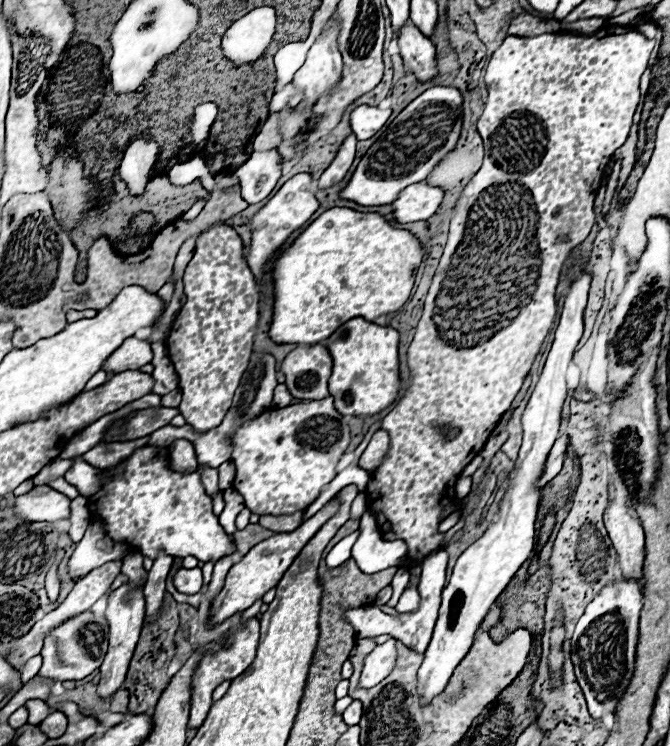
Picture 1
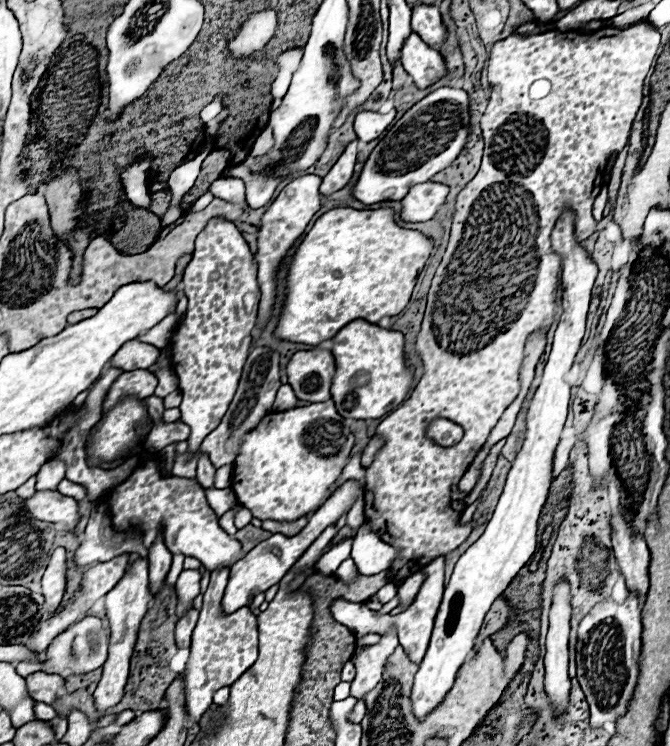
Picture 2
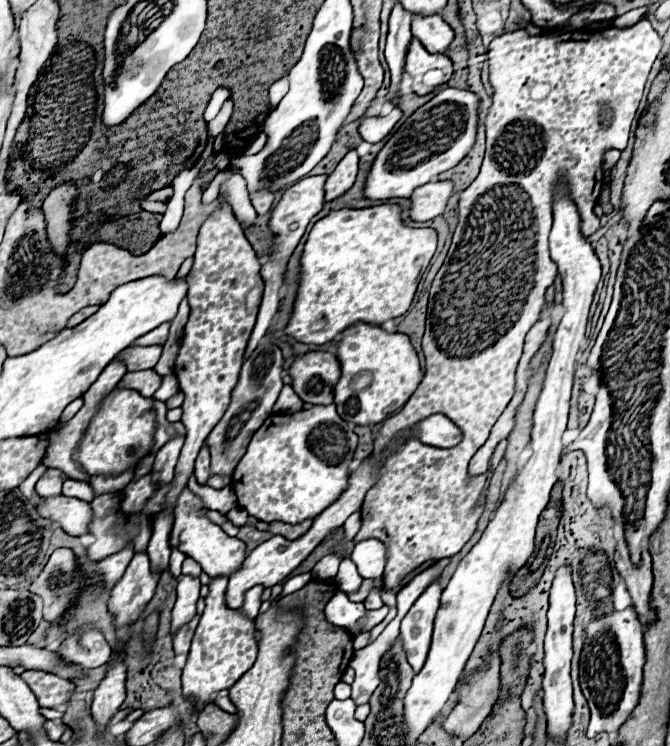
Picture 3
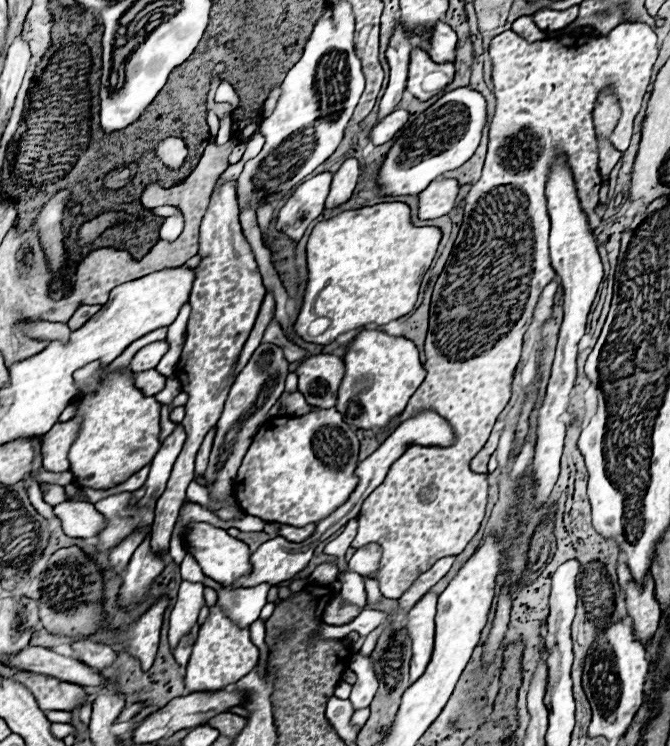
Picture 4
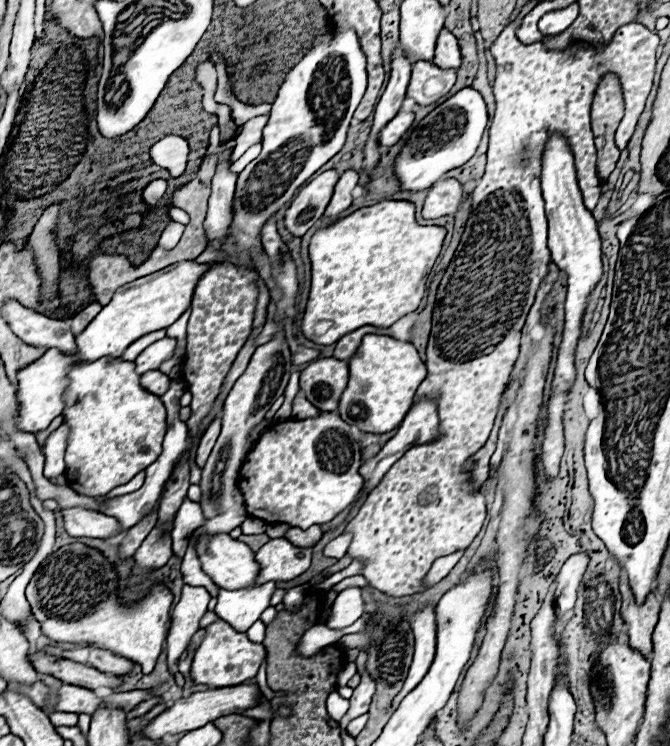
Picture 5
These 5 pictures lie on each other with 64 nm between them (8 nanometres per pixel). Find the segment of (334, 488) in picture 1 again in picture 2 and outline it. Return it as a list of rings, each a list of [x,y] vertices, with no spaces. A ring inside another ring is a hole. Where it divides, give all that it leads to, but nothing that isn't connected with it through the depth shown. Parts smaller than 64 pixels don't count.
[[[352,456],[350,462],[346,464],[342,476],[340,476],[340,482],[338,486],[342,486],[346,480],[358,480],[358,482],[364,482],[364,468],[360,466],[360,456]]]

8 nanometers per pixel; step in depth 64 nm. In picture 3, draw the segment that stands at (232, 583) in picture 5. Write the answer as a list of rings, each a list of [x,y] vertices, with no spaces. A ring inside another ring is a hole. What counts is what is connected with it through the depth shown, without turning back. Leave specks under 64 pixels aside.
[[[188,488],[180,494],[178,502],[176,502],[176,512],[174,512],[174,528],[172,528],[172,538],[170,544],[180,548],[186,556],[194,558],[202,570],[212,576],[212,578],[220,578],[226,576],[230,578],[232,572],[242,568],[242,562],[246,560],[248,552],[246,552],[246,544],[238,538],[228,536],[220,526],[212,524],[206,516],[200,514],[200,510],[206,510],[202,506],[202,500],[198,496],[194,496]]]

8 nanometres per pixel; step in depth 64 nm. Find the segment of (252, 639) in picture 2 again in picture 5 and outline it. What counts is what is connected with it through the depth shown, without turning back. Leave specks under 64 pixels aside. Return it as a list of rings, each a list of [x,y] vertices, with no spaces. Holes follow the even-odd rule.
[[[218,620],[206,628],[206,638],[202,640],[200,648],[194,654],[190,676],[196,684],[208,684],[216,688],[238,686],[244,684],[246,680],[252,680],[258,674],[258,668],[264,662],[264,658],[266,650],[262,644],[250,642],[244,632],[236,632],[230,624]]]

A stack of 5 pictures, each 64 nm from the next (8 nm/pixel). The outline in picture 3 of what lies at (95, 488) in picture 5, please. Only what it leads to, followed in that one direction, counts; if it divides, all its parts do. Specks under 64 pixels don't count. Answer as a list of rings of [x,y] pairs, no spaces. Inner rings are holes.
[[[114,388],[108,392],[98,412],[92,416],[84,438],[80,440],[76,452],[72,454],[74,462],[88,474],[88,476],[118,476],[136,464],[144,456],[152,452],[154,446],[154,430],[156,430],[156,412],[154,412],[154,398],[144,398],[130,388]]]

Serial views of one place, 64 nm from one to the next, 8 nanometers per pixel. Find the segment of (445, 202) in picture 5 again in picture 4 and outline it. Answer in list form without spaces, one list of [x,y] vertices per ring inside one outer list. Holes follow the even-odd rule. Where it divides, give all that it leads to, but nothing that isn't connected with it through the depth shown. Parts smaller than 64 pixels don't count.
[[[454,178],[434,180],[426,190],[420,192],[418,218],[420,220],[434,220],[434,218],[450,214],[454,210],[458,190],[460,190],[460,186]]]

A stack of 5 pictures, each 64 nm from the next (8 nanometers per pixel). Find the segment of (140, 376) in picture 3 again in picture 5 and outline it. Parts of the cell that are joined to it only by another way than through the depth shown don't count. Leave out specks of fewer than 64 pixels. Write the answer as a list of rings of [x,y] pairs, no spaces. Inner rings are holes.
[[[150,370],[150,372],[142,374],[142,386],[146,386],[146,390],[150,390],[152,394],[158,394],[158,396],[166,394],[166,390],[170,388],[170,382],[172,382],[172,378],[162,374],[160,370]]]

